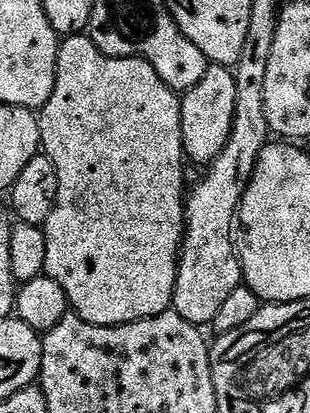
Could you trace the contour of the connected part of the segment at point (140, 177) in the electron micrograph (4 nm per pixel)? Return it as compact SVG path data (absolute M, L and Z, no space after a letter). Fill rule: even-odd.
M87 34L68 36L59 45L55 89L49 102L45 102L45 106L37 112L42 155L50 158L53 166L57 166L57 202L49 214L47 223L42 225L45 234L43 271L46 276L53 278L53 282L60 284L61 290L65 290L67 303L73 309L74 315L80 316L93 326L115 328L119 324L132 324L166 312L172 307L179 273L179 253L183 250L185 231L185 188L183 192L185 157L181 138L180 103L177 93L169 86L165 86L165 82L161 82L157 70L153 70L149 62L138 60L136 56L133 58L106 56Z

